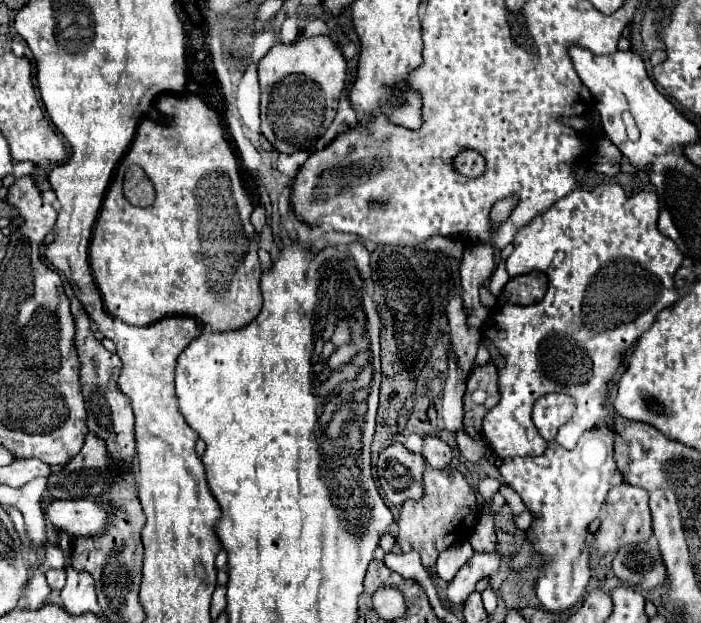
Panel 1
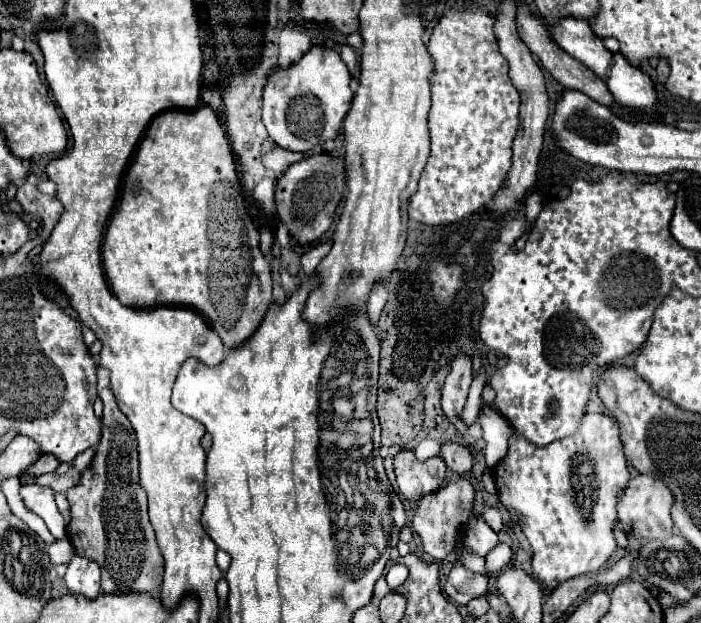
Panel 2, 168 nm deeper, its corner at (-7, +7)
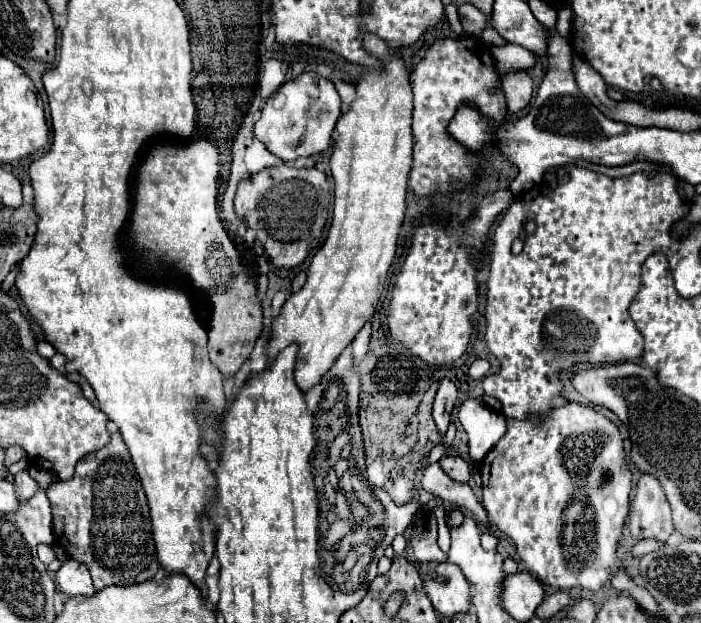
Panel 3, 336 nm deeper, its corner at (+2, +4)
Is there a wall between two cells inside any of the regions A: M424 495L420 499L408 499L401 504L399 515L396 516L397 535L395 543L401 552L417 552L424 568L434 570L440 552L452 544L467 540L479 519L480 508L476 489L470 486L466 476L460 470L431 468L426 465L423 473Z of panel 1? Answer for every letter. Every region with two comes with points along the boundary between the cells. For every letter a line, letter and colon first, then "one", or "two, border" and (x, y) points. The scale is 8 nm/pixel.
A: one

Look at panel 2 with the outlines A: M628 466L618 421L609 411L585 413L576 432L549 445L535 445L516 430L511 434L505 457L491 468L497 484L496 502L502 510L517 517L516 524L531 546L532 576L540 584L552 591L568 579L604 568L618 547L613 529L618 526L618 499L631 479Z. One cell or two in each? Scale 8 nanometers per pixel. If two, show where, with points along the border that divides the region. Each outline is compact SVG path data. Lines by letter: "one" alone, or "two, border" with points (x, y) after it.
A: one

